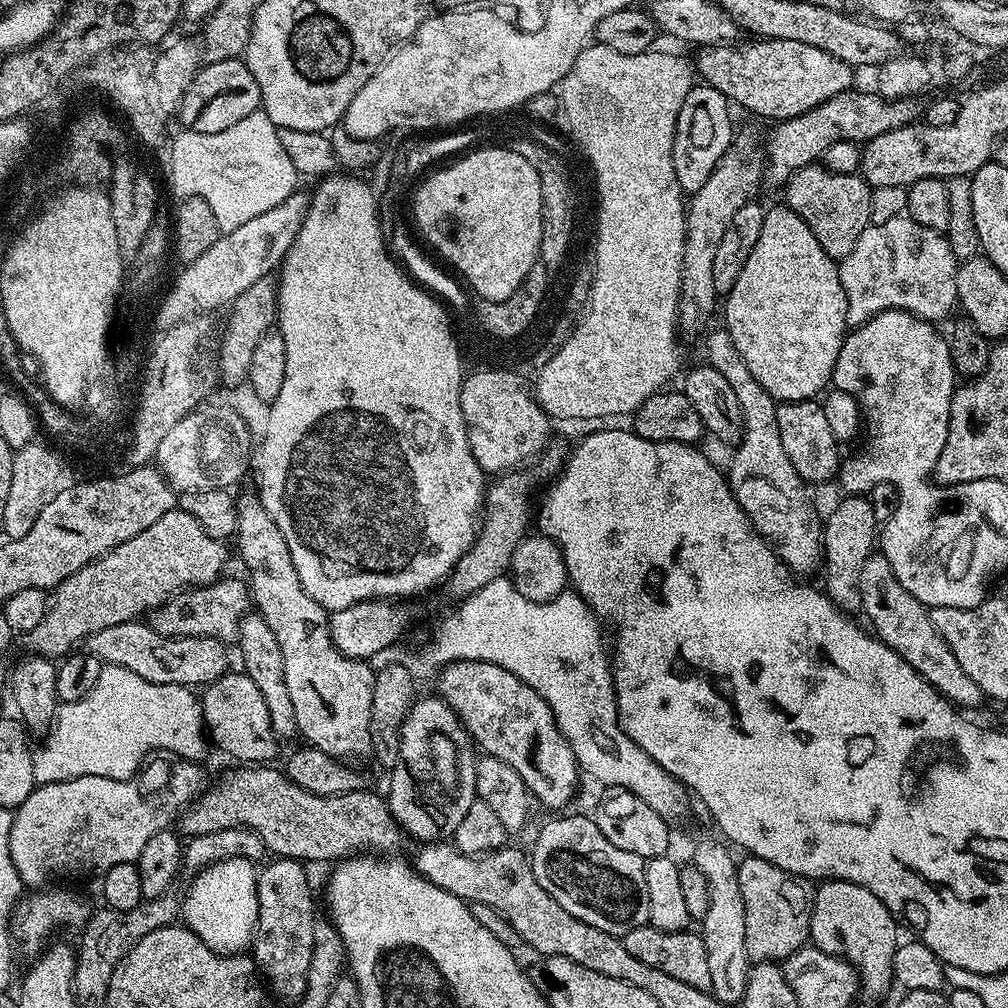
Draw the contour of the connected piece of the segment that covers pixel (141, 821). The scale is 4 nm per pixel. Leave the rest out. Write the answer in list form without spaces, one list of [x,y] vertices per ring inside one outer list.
[[[159,751],[149,755],[140,771],[128,780],[83,776],[82,778],[74,778],[66,782],[54,782],[53,784],[41,784],[37,786],[30,794],[30,798],[26,798],[26,802],[22,802],[22,806],[12,812],[12,825],[10,826],[10,858],[14,862],[14,870],[18,870],[18,878],[24,883],[25,889],[40,890],[45,886],[51,885],[53,882],[59,881],[56,880],[59,876],[76,876],[79,872],[103,874],[110,866],[118,866],[122,862],[135,862],[139,860],[142,854],[142,846],[146,846],[146,842],[150,842],[150,838],[154,838],[154,834],[165,831],[171,825],[168,823],[171,820],[173,823],[188,805],[200,799],[200,795],[206,787],[204,772],[200,767],[201,765],[199,763],[191,760],[183,760],[181,756],[176,755],[174,752]]]

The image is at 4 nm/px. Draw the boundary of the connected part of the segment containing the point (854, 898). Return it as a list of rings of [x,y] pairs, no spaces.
[[[825,880],[815,889],[812,898],[812,917],[810,918],[810,930],[808,931],[811,943],[831,956],[841,956],[848,961],[860,975],[860,986],[863,995],[880,996],[888,987],[893,987],[892,963],[898,947],[896,940],[896,917],[886,910],[886,906],[870,890],[858,886],[854,882],[845,880]]]

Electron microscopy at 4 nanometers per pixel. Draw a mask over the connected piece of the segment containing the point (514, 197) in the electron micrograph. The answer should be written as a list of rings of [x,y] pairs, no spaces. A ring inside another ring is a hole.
[[[481,152],[463,163],[440,170],[435,179],[424,184],[418,196],[414,222],[420,232],[436,247],[448,264],[464,275],[463,283],[473,288],[488,304],[502,304],[522,286],[539,239],[539,184],[536,170],[529,168],[520,155],[508,152]]]

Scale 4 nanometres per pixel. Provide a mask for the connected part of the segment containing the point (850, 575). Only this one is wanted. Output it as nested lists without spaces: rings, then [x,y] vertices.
[[[848,494],[832,508],[822,524],[823,591],[843,612],[856,614],[860,607],[860,579],[866,558],[873,555],[872,543],[876,540],[876,512],[864,494]]]

